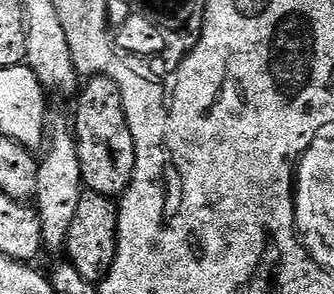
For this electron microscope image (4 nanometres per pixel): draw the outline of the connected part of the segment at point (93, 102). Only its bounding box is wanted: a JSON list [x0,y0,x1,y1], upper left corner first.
[72,75,136,199]

